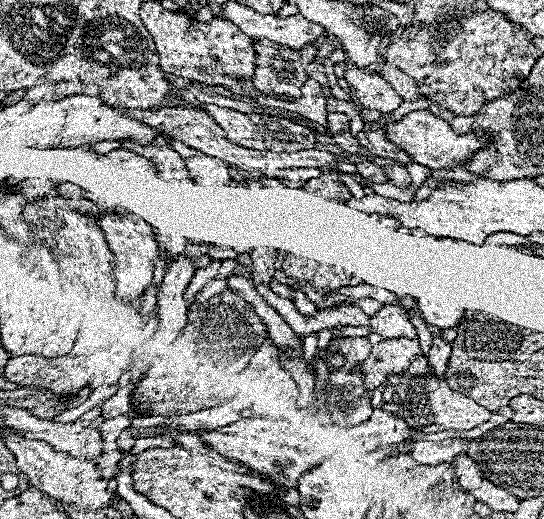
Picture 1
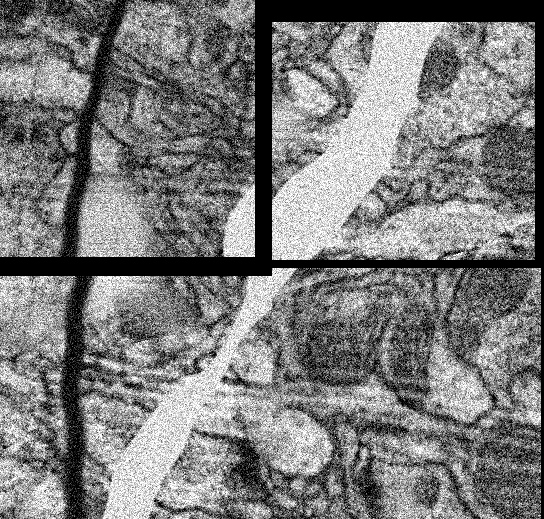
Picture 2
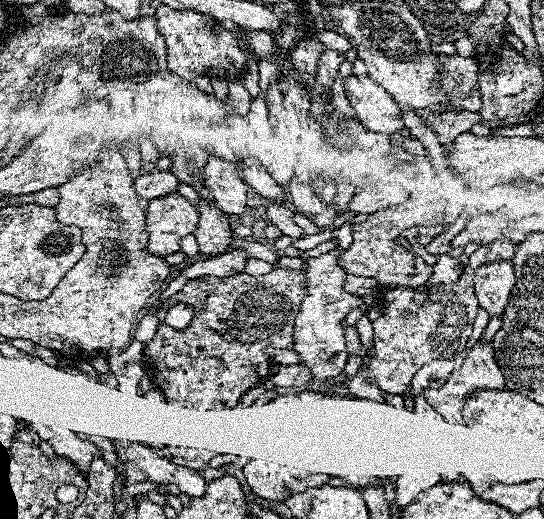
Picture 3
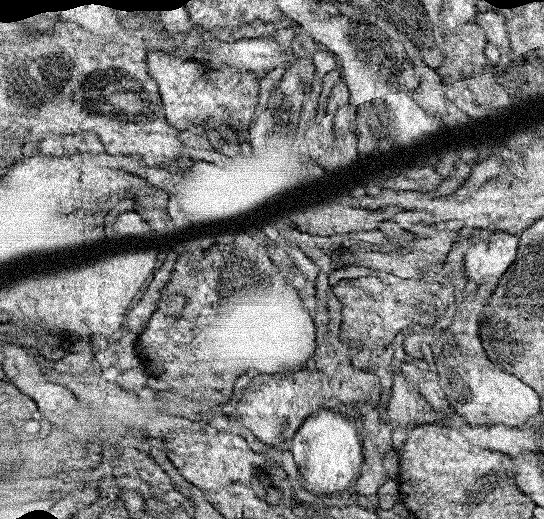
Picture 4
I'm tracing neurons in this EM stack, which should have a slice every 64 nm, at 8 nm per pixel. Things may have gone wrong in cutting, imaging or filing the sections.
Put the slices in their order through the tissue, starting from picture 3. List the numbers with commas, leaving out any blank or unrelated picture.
3, 4, 1, 2

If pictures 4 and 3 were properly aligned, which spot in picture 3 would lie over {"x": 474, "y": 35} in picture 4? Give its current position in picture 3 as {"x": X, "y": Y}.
{"x": 495, "y": 8}

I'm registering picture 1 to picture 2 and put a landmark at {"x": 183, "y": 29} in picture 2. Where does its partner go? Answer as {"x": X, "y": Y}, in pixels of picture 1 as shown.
{"x": 241, "y": 47}

